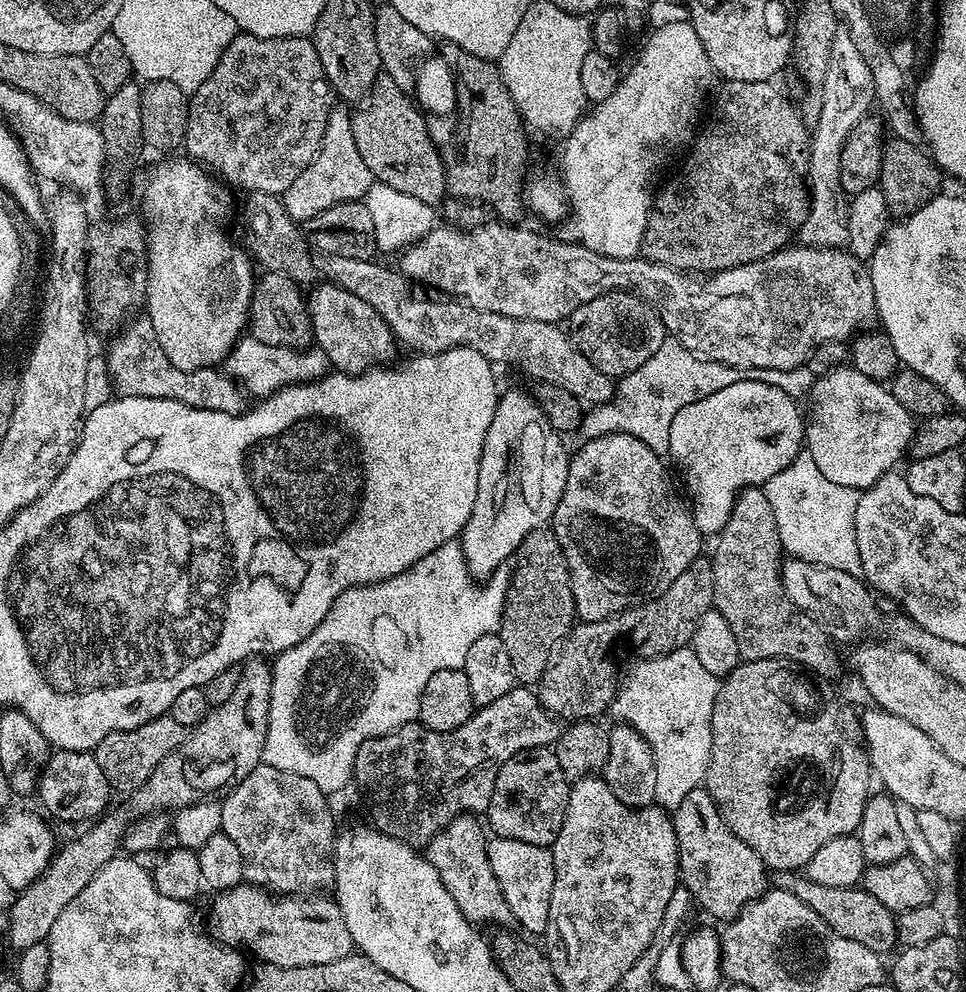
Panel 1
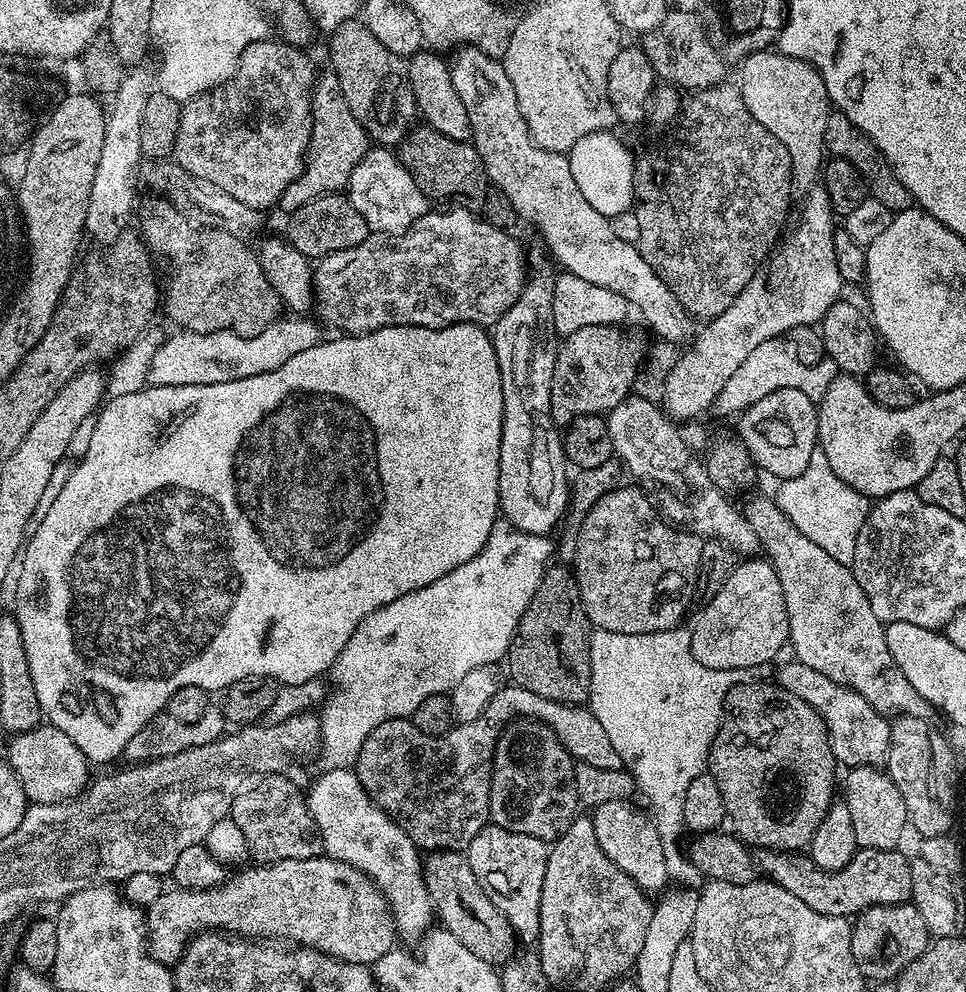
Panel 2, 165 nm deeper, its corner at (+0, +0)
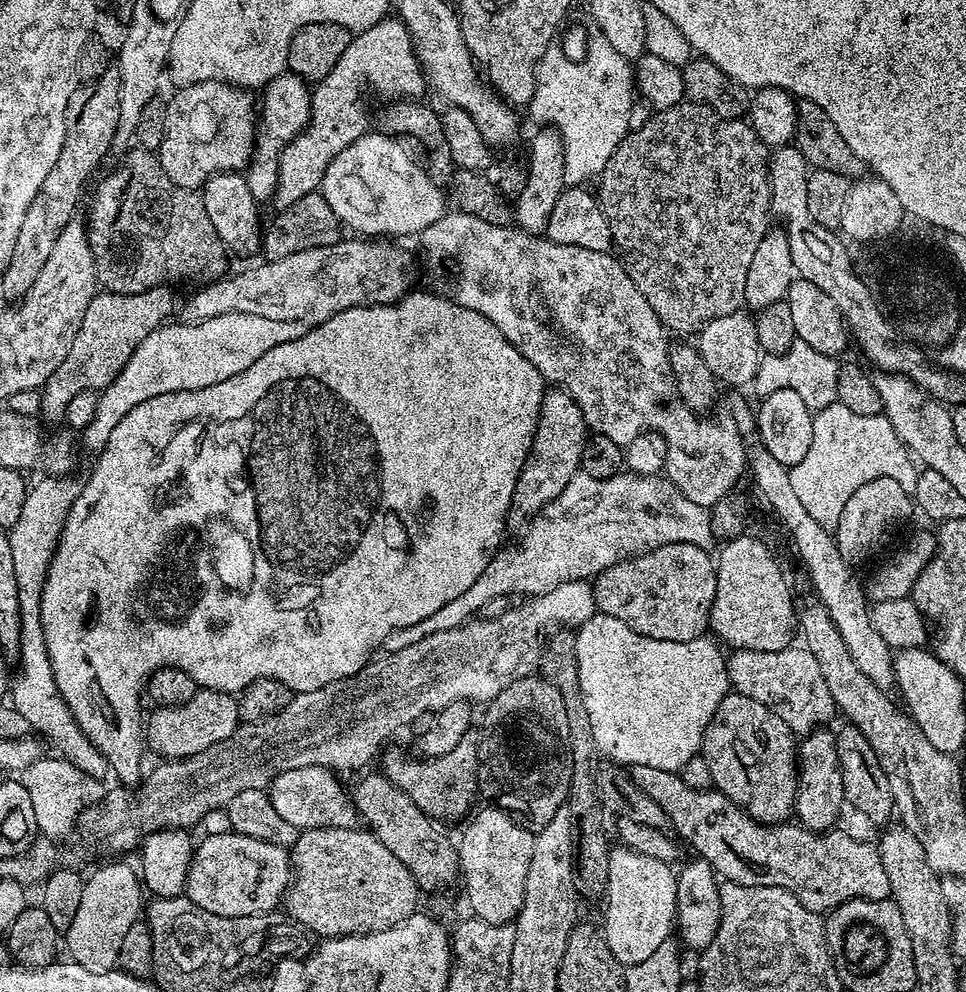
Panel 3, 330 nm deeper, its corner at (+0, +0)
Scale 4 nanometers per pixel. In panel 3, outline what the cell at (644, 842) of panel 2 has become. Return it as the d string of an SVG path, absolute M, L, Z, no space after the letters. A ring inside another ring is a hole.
M615 845L609 851L602 931L610 952L626 968L650 958L662 942L671 937L676 921L676 877L671 865L634 851L627 845Z

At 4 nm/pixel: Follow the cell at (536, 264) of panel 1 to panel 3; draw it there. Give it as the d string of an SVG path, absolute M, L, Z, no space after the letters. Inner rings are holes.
M344 238L341 239L340 243L335 244L334 246L322 246L321 248L315 248L314 250L298 250L298 254L286 254L286 258L278 258L277 260L265 259L263 261L264 264L256 264L253 268L248 268L245 272L238 273L237 276L229 275L227 278L221 278L207 283L205 286L199 287L202 289L194 293L185 304L183 301L183 303L179 305L179 323L181 325L201 324L202 322L210 322L210 318L218 318L227 312L237 312L238 314L262 314L262 318L274 318L278 322L302 322L309 326L315 326L322 322L326 322L331 316L338 314L342 310L350 310L351 308L357 308L358 306L374 306L375 304L397 304L403 296L407 296L409 292L413 291L412 268L402 257L400 257L399 250L392 245L395 243L381 242L376 238L352 239L356 240L348 240L348 238Z

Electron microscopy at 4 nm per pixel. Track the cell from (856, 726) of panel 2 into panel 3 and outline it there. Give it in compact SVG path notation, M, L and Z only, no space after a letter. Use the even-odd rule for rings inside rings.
M791 646L777 653L760 653L754 650L739 649L733 651L727 657L726 667L728 669L728 682L735 691L754 698L754 702L762 702L762 706L772 709L786 722L792 731L797 734L807 734L821 726L828 726L835 716L838 716L838 709L834 698L830 696L830 689L826 686L825 679L818 670L818 658L808 652L807 647Z

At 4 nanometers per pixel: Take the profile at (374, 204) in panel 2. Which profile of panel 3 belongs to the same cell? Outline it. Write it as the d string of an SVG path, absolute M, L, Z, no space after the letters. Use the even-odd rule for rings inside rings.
M372 130L330 162L318 191L330 202L330 210L338 214L345 229L353 228L353 233L368 238L415 237L444 216L446 196L442 188L427 176L425 165L400 144L396 136Z

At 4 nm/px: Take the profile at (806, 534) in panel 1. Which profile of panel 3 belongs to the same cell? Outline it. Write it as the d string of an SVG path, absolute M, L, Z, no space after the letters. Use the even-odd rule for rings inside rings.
M835 402L817 411L812 420L810 450L802 462L789 467L788 473L802 506L806 506L806 514L814 522L823 528L835 529L850 496L871 479L894 478L904 488L915 489L917 461L884 414L854 414L854 410L846 410L846 406Z

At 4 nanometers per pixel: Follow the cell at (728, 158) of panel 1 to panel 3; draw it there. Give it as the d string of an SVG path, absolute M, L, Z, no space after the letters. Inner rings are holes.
M685 102L675 104L661 112L653 111L652 117L641 128L633 127L624 141L614 150L610 162L606 162L604 171L598 177L600 192L598 199L608 219L612 243L620 252L624 269L630 274L634 286L642 290L642 298L650 302L654 314L664 324L669 333L699 333L708 323L723 315L734 315L745 307L744 291L746 290L746 274L749 273L750 262L757 253L758 244L770 229L770 213L772 211L772 187L768 177L768 157L770 148L760 140L747 119L727 120L710 110L704 104Z

